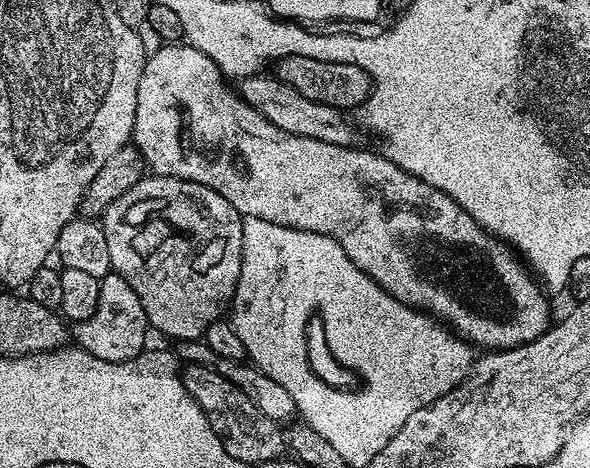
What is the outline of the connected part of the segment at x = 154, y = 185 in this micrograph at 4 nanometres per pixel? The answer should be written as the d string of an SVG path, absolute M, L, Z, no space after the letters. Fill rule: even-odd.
M145 175L129 184L124 193L118 195L110 207L106 207L102 218L112 272L134 287L134 295L142 299L142 311L146 311L149 326L176 341L188 341L179 353L181 358L185 357L185 362L214 366L219 373L226 375L226 379L230 379L230 383L234 383L234 387L238 387L238 391L242 391L242 395L246 395L246 399L250 399L250 403L254 403L254 407L258 407L258 411L262 411L262 415L266 415L266 419L274 419L282 425L297 416L294 398L255 365L217 358L214 351L210 351L210 347L201 340L206 327L225 316L238 287L238 275L242 271L243 222L240 212L230 207L230 203L218 195L218 191L202 183L155 175Z

